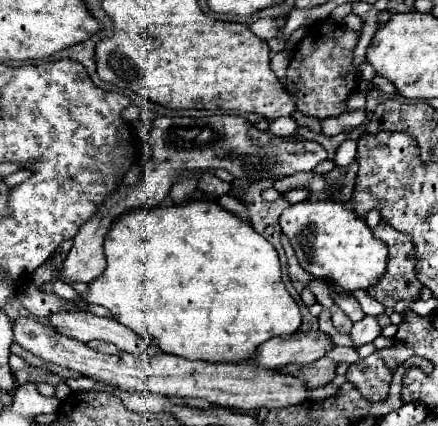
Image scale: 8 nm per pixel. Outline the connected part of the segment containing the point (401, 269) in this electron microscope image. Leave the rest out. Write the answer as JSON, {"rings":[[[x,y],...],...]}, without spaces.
{"rings":[[[379,222],[373,234],[389,246],[387,270],[381,280],[369,288],[369,296],[383,302],[385,298],[395,300],[417,300],[421,282],[415,278],[415,256],[413,242],[409,236],[393,230],[387,222]]]}

